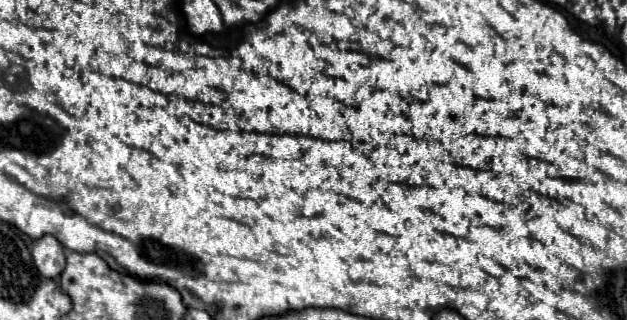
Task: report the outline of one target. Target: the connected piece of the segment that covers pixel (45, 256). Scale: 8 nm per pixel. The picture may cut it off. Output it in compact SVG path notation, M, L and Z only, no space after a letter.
M42 235L40 239L34 241L32 259L38 271L50 279L56 279L66 265L64 247L60 245L60 241L54 235Z

